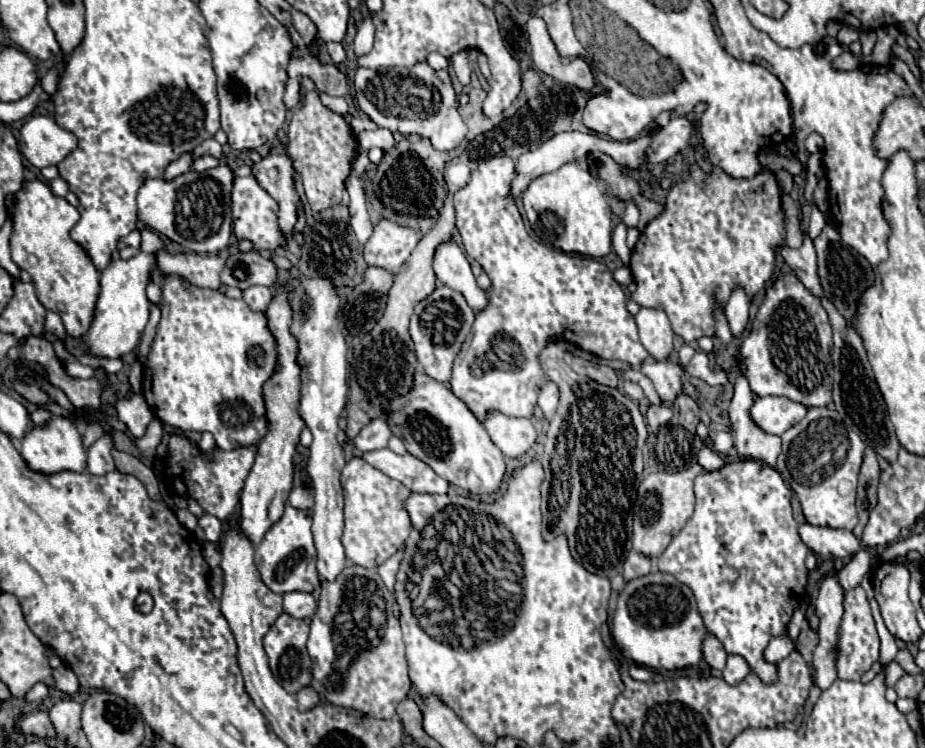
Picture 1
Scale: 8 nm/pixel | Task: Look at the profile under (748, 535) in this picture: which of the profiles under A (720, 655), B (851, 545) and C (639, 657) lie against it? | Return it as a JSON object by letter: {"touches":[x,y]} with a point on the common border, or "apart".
{"A":{"touches":[720,642]},"B":{"touches":[802,540]},"C":{"touches":[692,593]}}

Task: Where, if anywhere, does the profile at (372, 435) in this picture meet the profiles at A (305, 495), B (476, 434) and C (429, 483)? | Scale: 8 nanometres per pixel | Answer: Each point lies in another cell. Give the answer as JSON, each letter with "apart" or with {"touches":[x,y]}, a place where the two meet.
{"A":"apart","B":{"touches":[390,426]},"C":{"touches":[373,450]}}

